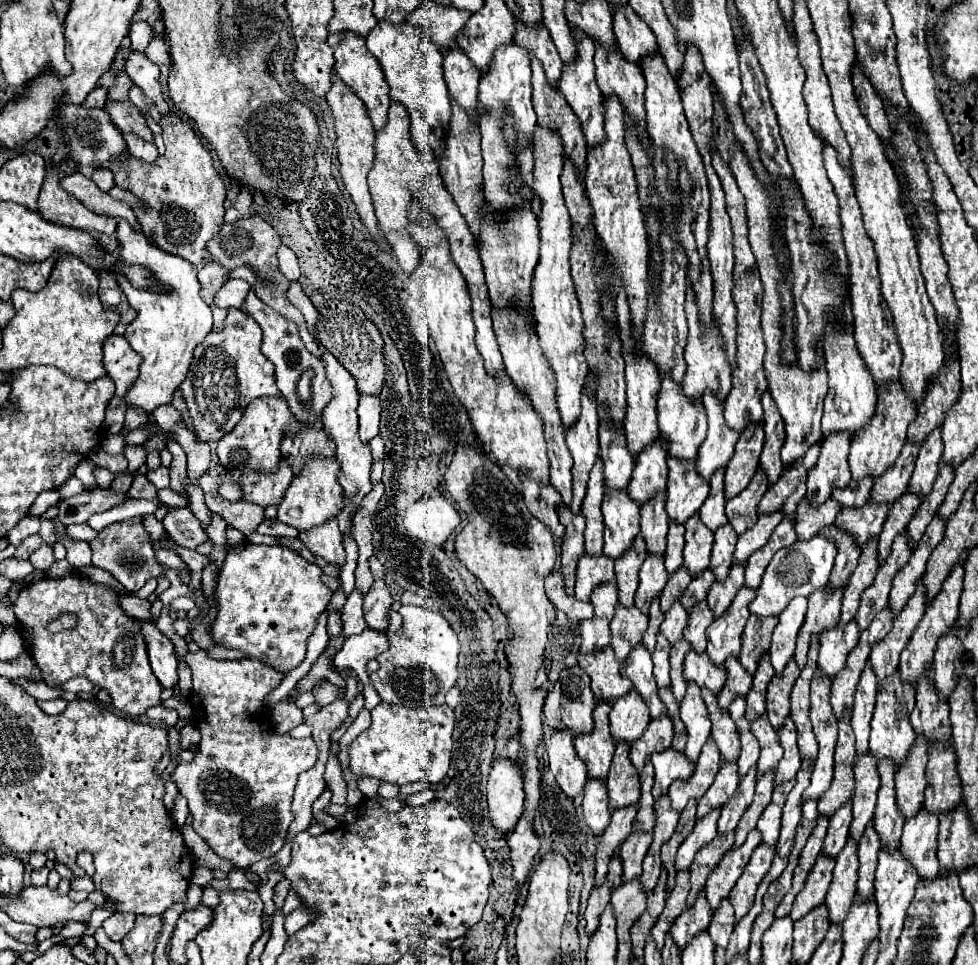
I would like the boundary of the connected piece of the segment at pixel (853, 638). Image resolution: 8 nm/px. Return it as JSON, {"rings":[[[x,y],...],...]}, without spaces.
{"rings":[[[851,620],[843,628],[823,632],[823,636],[819,636],[819,660],[817,660],[821,676],[827,676],[833,682],[839,670],[845,668],[847,652],[855,648],[857,640],[859,640],[859,628],[855,620]]]}

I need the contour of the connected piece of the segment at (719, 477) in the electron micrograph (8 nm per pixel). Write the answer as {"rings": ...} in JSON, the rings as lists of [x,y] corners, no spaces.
{"rings":[[[723,468],[717,470],[713,476],[711,476],[711,490],[709,490],[709,496],[705,500],[705,504],[701,506],[699,510],[699,516],[703,520],[703,524],[707,528],[711,528],[713,532],[727,524],[727,516],[725,516],[725,498],[723,498]]]}

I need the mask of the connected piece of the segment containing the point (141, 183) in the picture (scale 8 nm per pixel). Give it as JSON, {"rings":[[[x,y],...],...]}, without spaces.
{"rings":[[[169,114],[169,116],[161,116],[159,124],[163,128],[163,140],[165,140],[165,148],[167,148],[165,156],[159,156],[153,164],[145,164],[145,162],[133,158],[131,162],[125,162],[125,164],[113,164],[111,172],[115,174],[117,186],[131,190],[145,202],[145,208],[133,208],[143,232],[149,232],[149,224],[151,224],[153,238],[157,236],[159,246],[163,246],[167,252],[171,246],[173,254],[187,258],[195,266],[201,266],[207,258],[207,242],[219,234],[221,224],[223,224],[225,186],[213,168],[211,154],[205,150],[205,146],[201,144],[201,140],[195,136],[195,132],[191,130],[191,126],[185,120],[181,120],[177,114]]]}

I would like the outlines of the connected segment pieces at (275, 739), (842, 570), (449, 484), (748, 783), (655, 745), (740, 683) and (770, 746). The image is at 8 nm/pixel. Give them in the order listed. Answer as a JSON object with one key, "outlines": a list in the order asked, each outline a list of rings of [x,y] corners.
{"outlines":[[[[203,650],[191,654],[187,652],[185,654],[185,662],[189,664],[191,672],[193,672],[193,690],[191,690],[191,704],[197,706],[195,708],[195,720],[197,720],[197,730],[201,732],[201,742],[197,746],[197,752],[195,752],[195,758],[191,762],[179,762],[175,766],[175,770],[171,772],[171,780],[177,784],[177,790],[179,794],[183,794],[187,800],[189,800],[189,814],[193,816],[193,828],[195,832],[209,844],[209,848],[221,856],[223,860],[229,860],[231,864],[239,866],[239,868],[247,868],[267,856],[273,856],[275,852],[281,850],[283,846],[283,838],[285,838],[285,832],[291,824],[291,802],[293,802],[293,790],[295,790],[295,784],[297,784],[297,778],[301,772],[309,770],[311,764],[315,764],[317,760],[317,746],[315,742],[309,738],[309,740],[295,740],[287,734],[277,734],[273,730],[273,726],[269,724],[269,718],[263,714],[261,710],[261,700],[265,698],[265,694],[269,694],[275,686],[279,686],[279,682],[283,680],[283,674],[275,672],[273,668],[257,662],[257,660],[213,660],[209,658]]],[[[829,526],[821,532],[821,536],[825,536],[827,540],[833,540],[837,546],[837,558],[835,558],[835,566],[831,570],[829,576],[829,592],[835,588],[843,588],[849,580],[849,576],[853,574],[855,566],[857,566],[857,558],[861,554],[861,550],[853,544],[853,538],[845,532],[841,532],[835,526]]],[[[473,446],[457,448],[445,472],[445,488],[453,496],[457,508],[467,516],[465,528],[455,536],[455,552],[459,560],[467,566],[467,570],[477,576],[483,582],[485,590],[497,600],[509,628],[505,658],[509,662],[509,674],[513,682],[511,690],[519,700],[519,744],[523,754],[525,784],[525,812],[519,818],[515,832],[507,838],[507,844],[511,848],[509,856],[513,864],[513,880],[519,898],[521,886],[527,882],[527,874],[531,872],[533,858],[541,844],[541,838],[537,836],[533,826],[541,782],[539,758],[535,752],[543,740],[541,708],[549,692],[549,680],[543,686],[537,686],[535,680],[541,668],[549,668],[549,662],[545,664],[545,644],[549,626],[555,620],[555,608],[545,596],[543,580],[547,574],[551,574],[557,560],[555,542],[551,532],[537,518],[531,516],[523,502],[523,496],[515,490],[505,472],[493,460],[479,454]]],[[[755,768],[741,778],[739,782],[739,788],[737,792],[733,794],[733,798],[721,808],[721,818],[719,818],[719,826],[717,826],[717,832],[719,834],[727,834],[727,832],[733,832],[737,822],[741,820],[743,812],[747,810],[747,806],[751,804],[753,800],[753,792],[755,792]]],[[[665,714],[657,720],[651,720],[647,732],[631,746],[629,752],[631,764],[637,768],[637,772],[643,770],[643,764],[651,754],[671,748],[671,740],[673,740],[673,722]]],[[[727,658],[727,664],[725,664],[725,670],[727,670],[727,682],[723,686],[723,692],[717,696],[717,702],[719,702],[719,708],[727,710],[729,704],[739,698],[739,696],[747,696],[747,692],[751,690],[751,684],[753,684],[753,678],[747,674],[747,670],[739,664],[737,658]]],[[[763,714],[759,720],[755,720],[751,724],[751,732],[755,734],[755,738],[759,740],[759,746],[761,746],[761,756],[759,756],[759,762],[757,762],[757,778],[759,778],[767,770],[777,768],[777,764],[783,756],[783,748],[779,744],[777,730],[767,720],[767,714]]]]}

